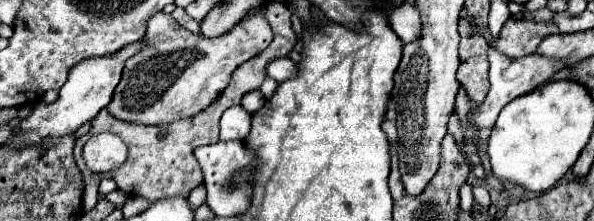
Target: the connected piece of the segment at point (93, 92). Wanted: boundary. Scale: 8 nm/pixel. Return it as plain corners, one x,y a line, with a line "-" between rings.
137,40
133,44
123,46
121,50
113,52
111,56
101,56
101,58
87,58
81,60
79,64
75,64
69,70
67,82
61,86
59,90
59,98
51,104
39,102
31,114
21,122
19,130
23,130
23,144
35,144
45,136
63,136
63,134
71,134
75,132
79,126
83,126
87,120
93,120
99,110
103,110
113,96
115,86
121,80
121,72
125,68
125,62
135,56
137,52
141,52
141,48
145,46
145,40

